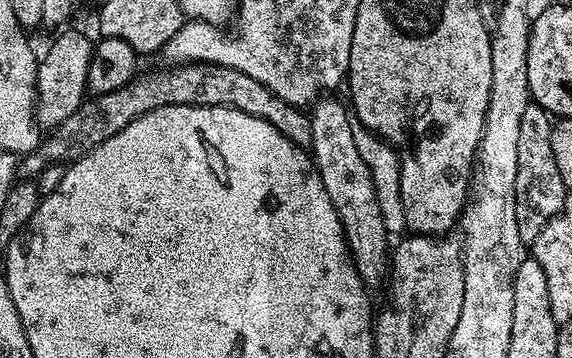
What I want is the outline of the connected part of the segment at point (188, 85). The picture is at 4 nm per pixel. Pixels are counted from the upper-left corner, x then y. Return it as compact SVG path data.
M198 62L183 63L178 66L164 67L164 72L147 72L136 75L125 86L113 89L112 92L101 92L84 99L83 104L61 126L57 126L46 135L39 147L28 152L18 161L17 172L23 178L37 178L45 171L48 164L66 164L85 158L101 142L113 138L129 122L141 118L141 114L149 114L149 110L157 110L170 104L222 104L253 114L277 126L294 144L301 148L311 146L311 117L306 111L294 108L289 102L277 98L257 78L249 78L249 74L241 74L241 70L233 70L220 64L200 64Z

